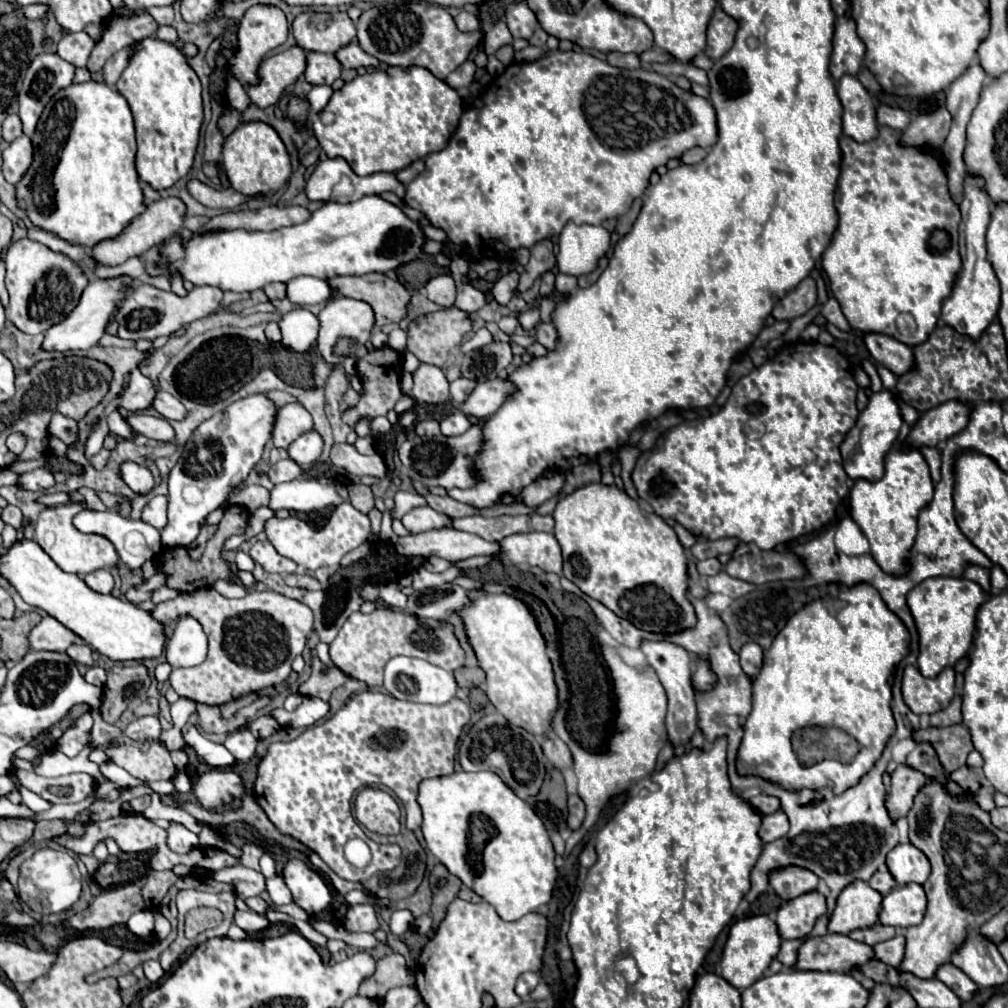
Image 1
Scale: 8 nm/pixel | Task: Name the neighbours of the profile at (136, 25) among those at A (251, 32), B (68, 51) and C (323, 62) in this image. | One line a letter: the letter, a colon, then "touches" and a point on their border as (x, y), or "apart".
A: apart
B: touches (90, 53)
C: apart

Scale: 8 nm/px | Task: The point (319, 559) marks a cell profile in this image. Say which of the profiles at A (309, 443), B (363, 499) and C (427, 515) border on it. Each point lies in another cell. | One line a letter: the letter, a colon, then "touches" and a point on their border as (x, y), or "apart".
A: apart
B: touches (355, 508)
C: apart

